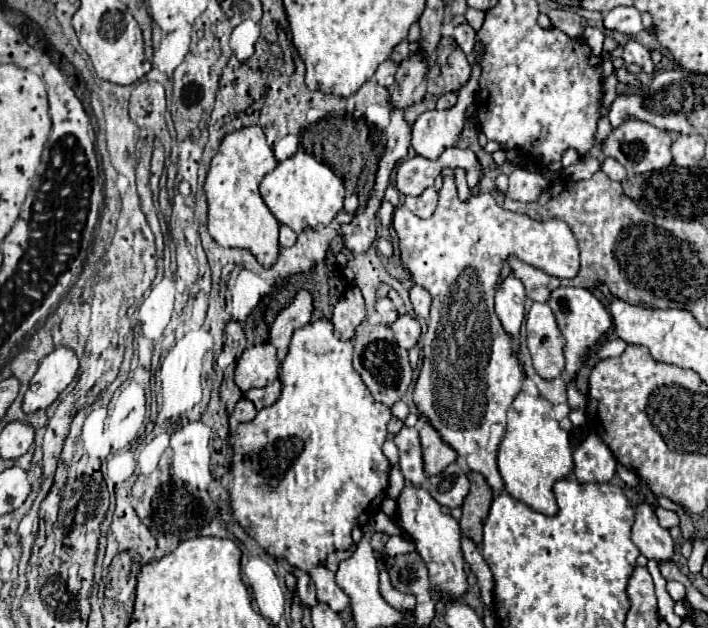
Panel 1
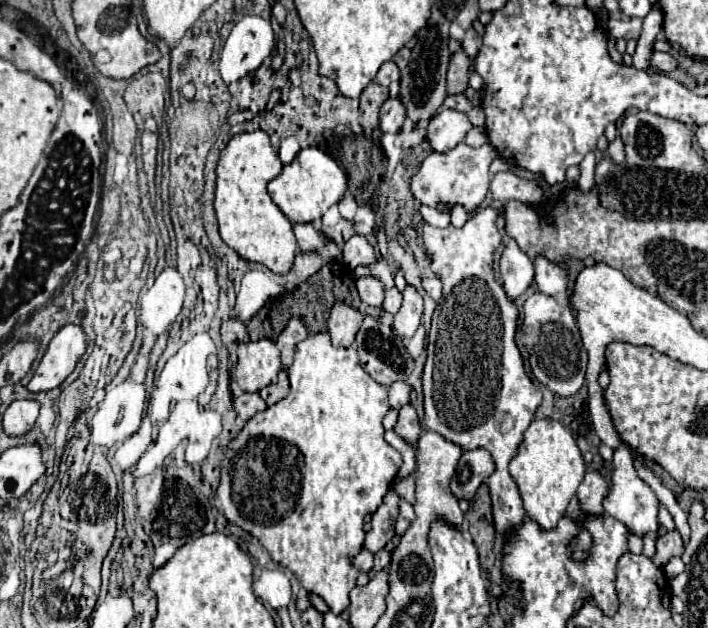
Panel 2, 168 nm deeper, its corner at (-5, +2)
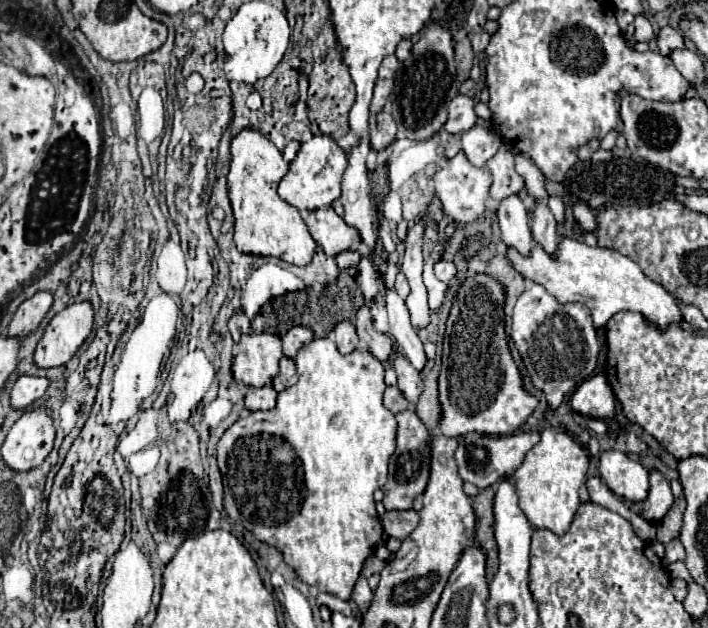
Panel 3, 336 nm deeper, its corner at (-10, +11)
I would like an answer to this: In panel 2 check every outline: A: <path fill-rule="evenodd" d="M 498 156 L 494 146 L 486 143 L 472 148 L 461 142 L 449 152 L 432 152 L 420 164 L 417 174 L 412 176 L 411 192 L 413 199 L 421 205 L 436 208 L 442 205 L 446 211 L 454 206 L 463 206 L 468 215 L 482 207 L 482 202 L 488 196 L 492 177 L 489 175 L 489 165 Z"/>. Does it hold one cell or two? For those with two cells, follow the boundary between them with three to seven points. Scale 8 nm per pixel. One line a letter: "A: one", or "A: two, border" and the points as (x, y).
A: one

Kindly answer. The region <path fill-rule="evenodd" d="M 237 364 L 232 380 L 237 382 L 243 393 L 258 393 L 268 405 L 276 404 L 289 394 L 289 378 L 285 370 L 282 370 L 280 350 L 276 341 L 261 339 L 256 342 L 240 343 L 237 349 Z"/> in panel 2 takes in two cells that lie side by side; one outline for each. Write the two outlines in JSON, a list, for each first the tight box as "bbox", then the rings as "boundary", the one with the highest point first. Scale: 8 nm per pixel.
[{"bbox":[232,338,282,393],"boundary":[[[263,338],[240,343],[237,354],[232,380],[237,382],[243,393],[258,393],[278,381],[282,360],[275,340]]]},{"bbox":[259,370,289,405],"boundary":[[[281,370],[278,375],[278,381],[275,384],[270,384],[270,386],[265,386],[262,388],[259,395],[265,400],[268,405],[276,404],[276,402],[281,401],[283,398],[289,394],[289,378],[285,370]]]}]

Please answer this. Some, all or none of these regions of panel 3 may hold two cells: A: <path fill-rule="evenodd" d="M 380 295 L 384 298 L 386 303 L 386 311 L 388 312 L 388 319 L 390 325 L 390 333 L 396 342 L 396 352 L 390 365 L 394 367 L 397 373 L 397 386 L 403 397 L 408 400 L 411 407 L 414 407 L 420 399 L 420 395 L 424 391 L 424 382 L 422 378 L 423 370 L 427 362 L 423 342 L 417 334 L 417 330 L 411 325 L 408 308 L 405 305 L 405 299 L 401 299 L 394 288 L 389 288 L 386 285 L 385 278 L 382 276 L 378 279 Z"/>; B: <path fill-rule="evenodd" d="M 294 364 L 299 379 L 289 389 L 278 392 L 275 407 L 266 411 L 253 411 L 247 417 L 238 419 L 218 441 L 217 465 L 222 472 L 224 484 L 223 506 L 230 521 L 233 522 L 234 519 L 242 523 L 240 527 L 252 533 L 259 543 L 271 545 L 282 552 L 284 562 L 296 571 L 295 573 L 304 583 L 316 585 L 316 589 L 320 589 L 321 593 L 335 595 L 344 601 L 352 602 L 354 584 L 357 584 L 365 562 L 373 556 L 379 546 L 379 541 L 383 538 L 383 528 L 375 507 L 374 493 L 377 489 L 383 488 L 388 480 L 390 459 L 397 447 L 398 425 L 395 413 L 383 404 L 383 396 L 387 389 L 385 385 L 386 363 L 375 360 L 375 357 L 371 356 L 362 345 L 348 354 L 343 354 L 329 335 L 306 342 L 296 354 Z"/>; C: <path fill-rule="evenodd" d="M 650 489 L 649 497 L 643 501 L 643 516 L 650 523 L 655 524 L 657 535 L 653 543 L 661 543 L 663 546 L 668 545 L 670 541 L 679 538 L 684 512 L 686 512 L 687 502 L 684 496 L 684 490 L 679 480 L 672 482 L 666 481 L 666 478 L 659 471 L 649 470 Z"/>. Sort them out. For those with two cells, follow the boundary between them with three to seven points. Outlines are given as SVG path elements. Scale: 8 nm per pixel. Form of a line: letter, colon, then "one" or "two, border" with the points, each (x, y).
A: two, border (396, 351), (409, 362), (421, 373)
B: one
C: two, border (671, 482), (670, 489), (673, 502), (665, 515), (655, 524)

